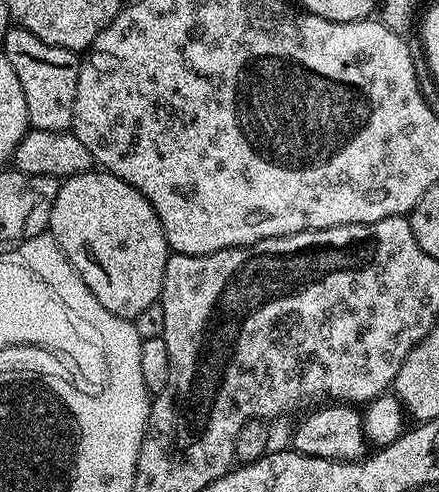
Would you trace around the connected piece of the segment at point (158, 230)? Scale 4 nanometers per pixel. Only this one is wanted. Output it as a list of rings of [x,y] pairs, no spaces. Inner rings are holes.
[[[105,171],[77,173],[59,184],[48,231],[84,279],[88,291],[112,315],[133,319],[161,298],[168,256],[162,222],[154,209],[128,183]]]

